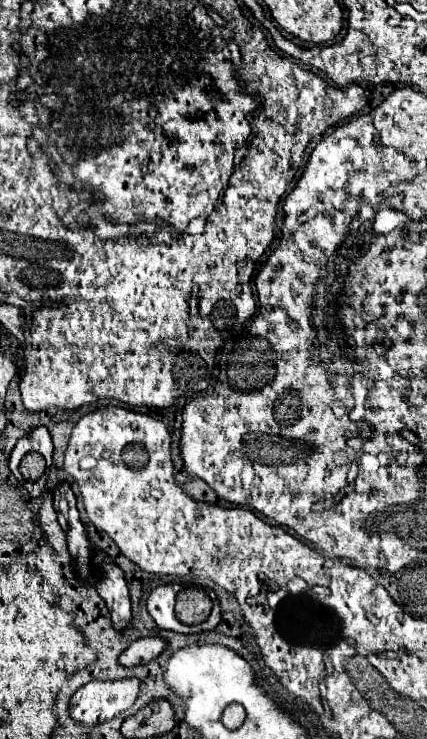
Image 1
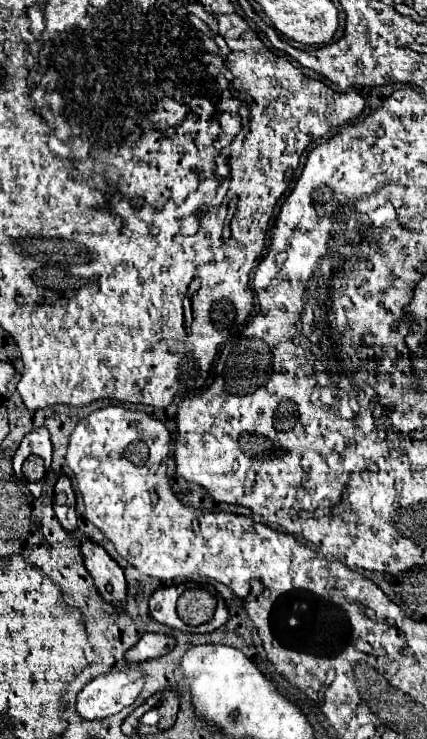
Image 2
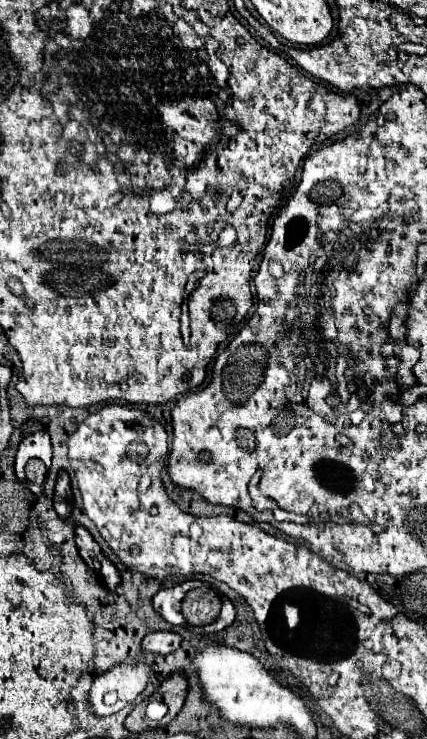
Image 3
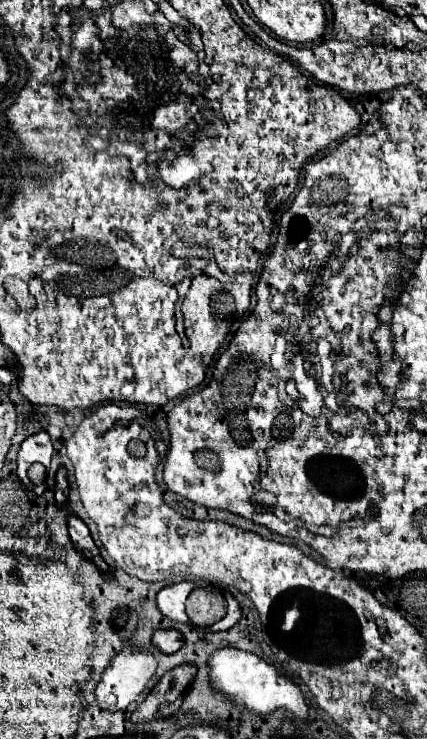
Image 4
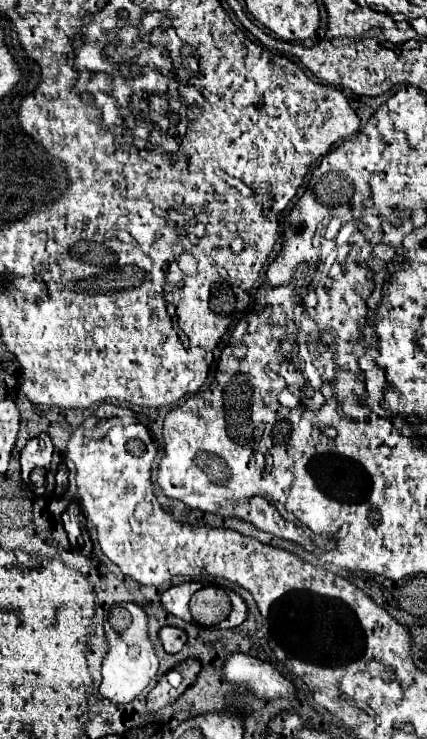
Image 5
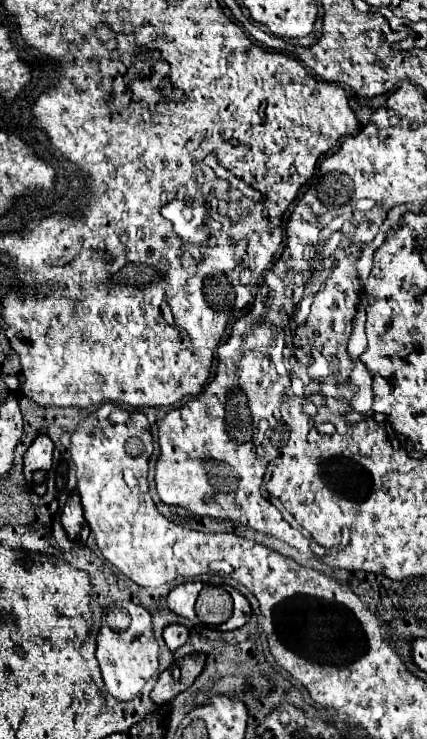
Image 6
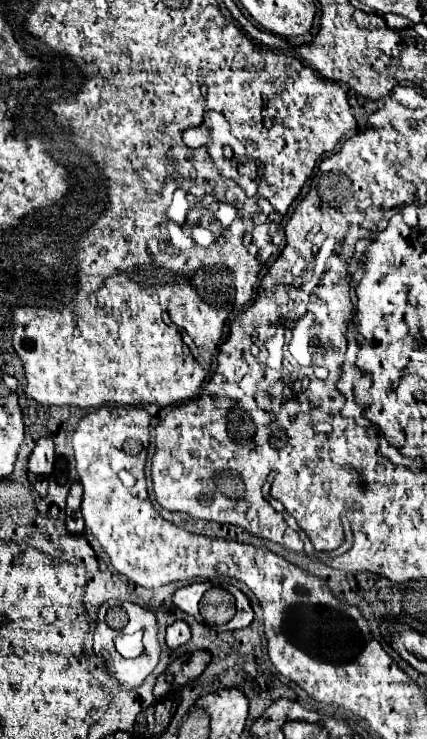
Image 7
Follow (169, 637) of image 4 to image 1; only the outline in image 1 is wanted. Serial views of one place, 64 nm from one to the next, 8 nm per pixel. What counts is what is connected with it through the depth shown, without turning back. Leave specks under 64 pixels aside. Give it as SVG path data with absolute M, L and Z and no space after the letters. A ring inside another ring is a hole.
M156 636L138 638L120 654L118 664L124 666L124 668L134 668L134 666L140 666L140 664L148 664L154 658L160 656L164 646L166 646L166 642L156 638Z

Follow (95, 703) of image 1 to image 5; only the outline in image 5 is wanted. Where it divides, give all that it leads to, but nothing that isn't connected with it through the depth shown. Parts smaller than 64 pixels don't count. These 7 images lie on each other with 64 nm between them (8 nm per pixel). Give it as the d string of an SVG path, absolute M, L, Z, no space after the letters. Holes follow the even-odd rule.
M124 604L120 608L126 608L130 612L132 622L124 632L116 632L106 622L106 636L108 636L110 650L102 664L102 684L100 684L100 696L110 700L114 706L130 704L148 686L152 676L156 676L158 672L158 658L154 654L154 644L148 640L146 614L136 604Z

